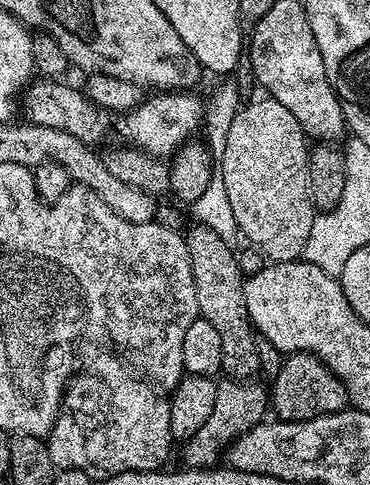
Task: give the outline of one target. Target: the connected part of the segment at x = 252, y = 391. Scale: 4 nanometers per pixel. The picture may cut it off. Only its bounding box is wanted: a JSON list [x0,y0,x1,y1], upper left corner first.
[182,379,269,468]

